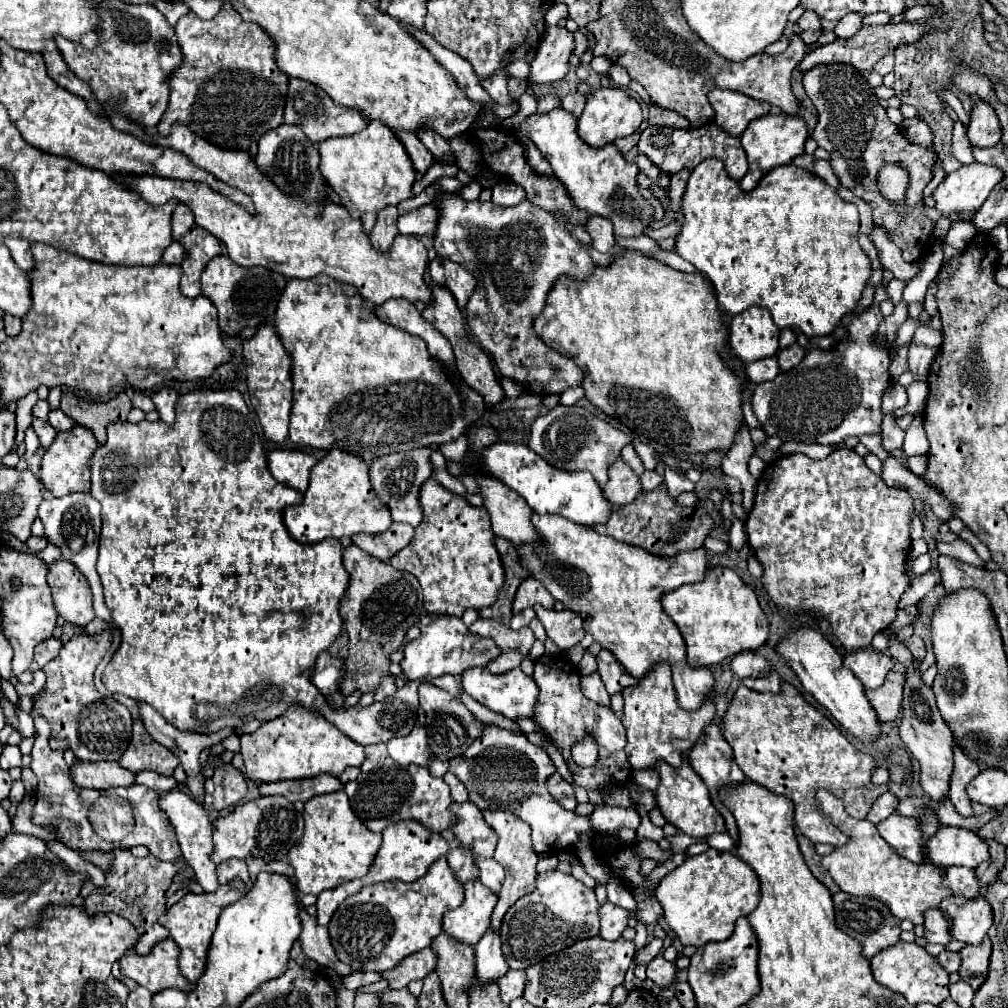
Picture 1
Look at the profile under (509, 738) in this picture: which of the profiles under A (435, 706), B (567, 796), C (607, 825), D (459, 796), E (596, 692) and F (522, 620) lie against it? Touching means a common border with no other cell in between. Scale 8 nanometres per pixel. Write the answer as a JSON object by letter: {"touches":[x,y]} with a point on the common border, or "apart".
{"A":{"touches":[469,745]},"B":{"touches":[552,795]},"C":{"touches":[590,825]},"D":{"touches":[461,782]},"E":"apart","F":"apart"}

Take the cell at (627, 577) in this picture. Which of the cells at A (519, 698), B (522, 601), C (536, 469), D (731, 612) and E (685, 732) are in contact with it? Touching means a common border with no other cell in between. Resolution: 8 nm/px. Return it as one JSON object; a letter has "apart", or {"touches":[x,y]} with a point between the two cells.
{"A":"apart","B":{"touches":[544,586]},"C":{"touches":[564,517]},"D":{"touches":[676,623]},"E":{"touches":[674,686]}}

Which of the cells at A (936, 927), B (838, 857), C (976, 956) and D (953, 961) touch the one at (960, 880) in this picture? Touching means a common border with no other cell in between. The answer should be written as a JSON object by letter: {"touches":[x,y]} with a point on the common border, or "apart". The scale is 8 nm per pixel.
{"A":"apart","B":{"touches":[942,884]},"C":"apart","D":"apart"}

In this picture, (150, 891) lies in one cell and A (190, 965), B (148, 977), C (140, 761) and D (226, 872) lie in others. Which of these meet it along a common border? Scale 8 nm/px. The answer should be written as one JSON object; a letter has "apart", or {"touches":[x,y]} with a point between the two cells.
{"A":{"touches":[164,925]},"B":{"touches":[152,947]},"C":"apart","D":"apart"}

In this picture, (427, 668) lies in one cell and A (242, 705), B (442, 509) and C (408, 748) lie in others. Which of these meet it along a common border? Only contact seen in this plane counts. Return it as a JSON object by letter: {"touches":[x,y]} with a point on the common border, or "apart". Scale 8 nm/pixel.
{"A":{"touches":[414,680]},"B":{"touches":[443,613]},"C":"apart"}

